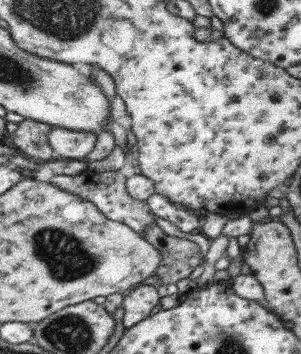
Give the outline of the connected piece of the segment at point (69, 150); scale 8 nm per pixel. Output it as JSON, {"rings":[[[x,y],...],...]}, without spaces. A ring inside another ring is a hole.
{"rings":[[[55,127],[49,134],[50,146],[63,159],[84,160],[96,146],[98,136],[95,132],[70,130]]]}

